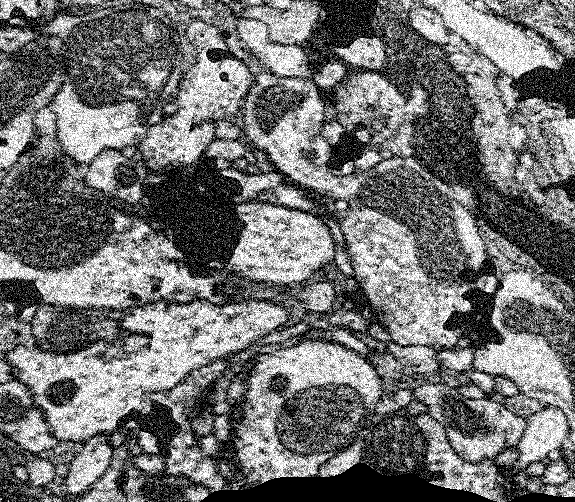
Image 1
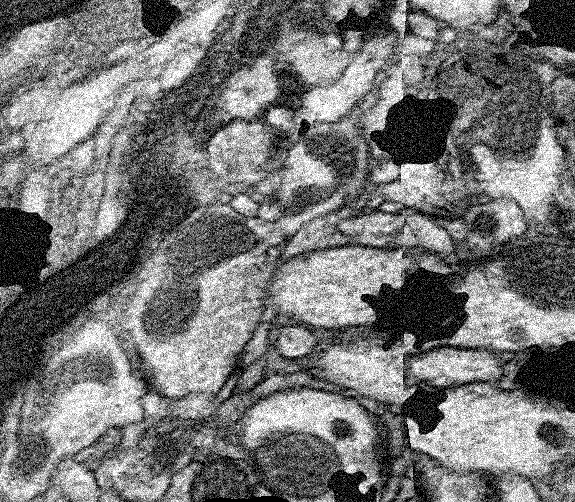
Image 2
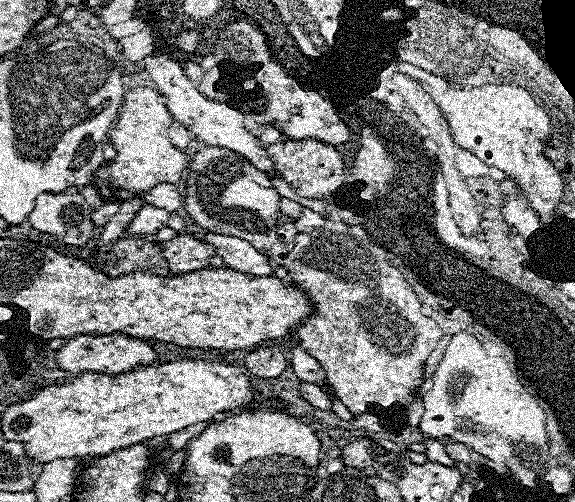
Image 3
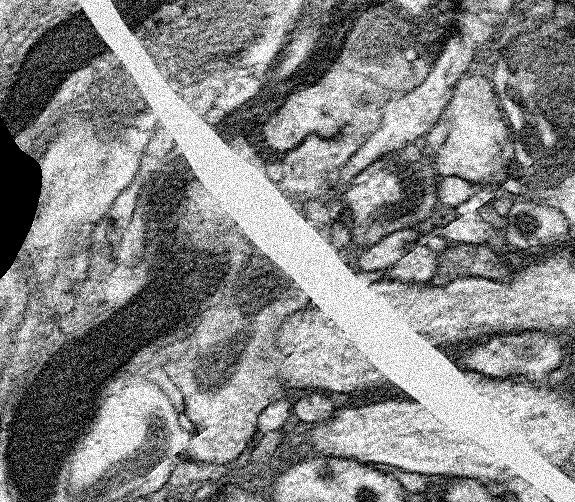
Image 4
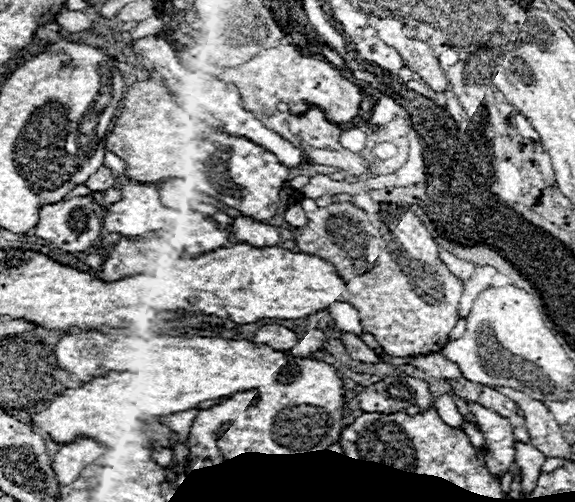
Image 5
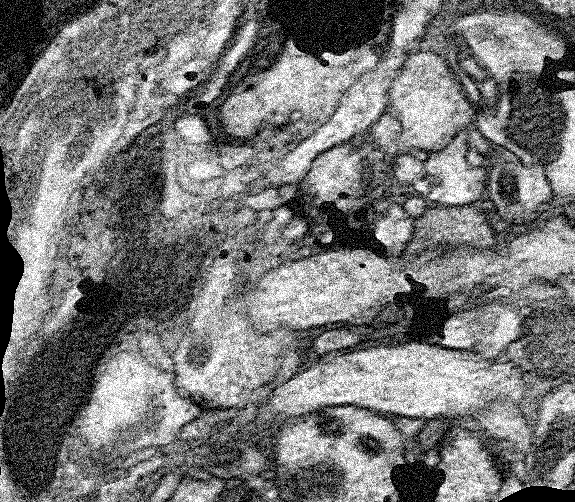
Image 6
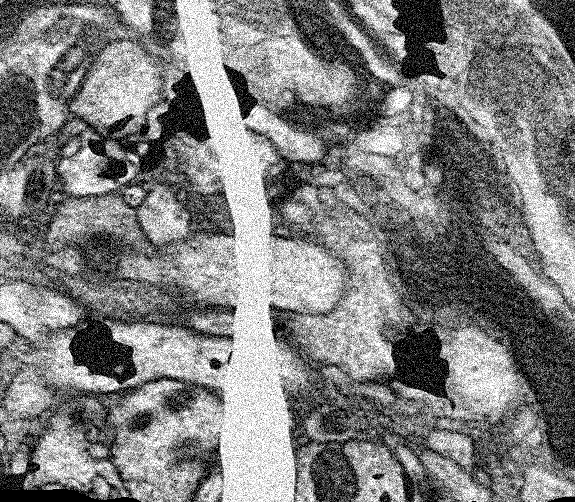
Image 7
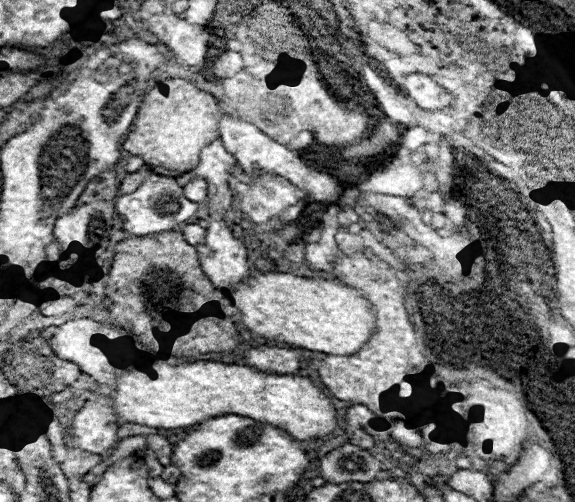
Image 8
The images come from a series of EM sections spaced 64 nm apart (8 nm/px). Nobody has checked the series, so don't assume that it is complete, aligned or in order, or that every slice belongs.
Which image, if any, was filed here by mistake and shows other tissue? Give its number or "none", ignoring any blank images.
none

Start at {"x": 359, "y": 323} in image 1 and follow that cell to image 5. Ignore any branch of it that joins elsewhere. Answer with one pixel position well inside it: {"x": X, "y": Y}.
{"x": 354, "y": 345}

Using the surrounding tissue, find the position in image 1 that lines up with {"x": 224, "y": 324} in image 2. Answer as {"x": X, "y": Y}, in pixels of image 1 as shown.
{"x": 390, "y": 278}

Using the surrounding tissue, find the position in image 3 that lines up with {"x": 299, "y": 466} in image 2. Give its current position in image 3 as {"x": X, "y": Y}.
{"x": 269, "y": 485}

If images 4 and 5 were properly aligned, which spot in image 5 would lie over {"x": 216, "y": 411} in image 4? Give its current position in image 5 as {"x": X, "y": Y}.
{"x": 425, "y": 319}

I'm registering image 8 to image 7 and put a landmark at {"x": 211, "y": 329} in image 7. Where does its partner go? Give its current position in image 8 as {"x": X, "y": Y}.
{"x": 271, "y": 366}

